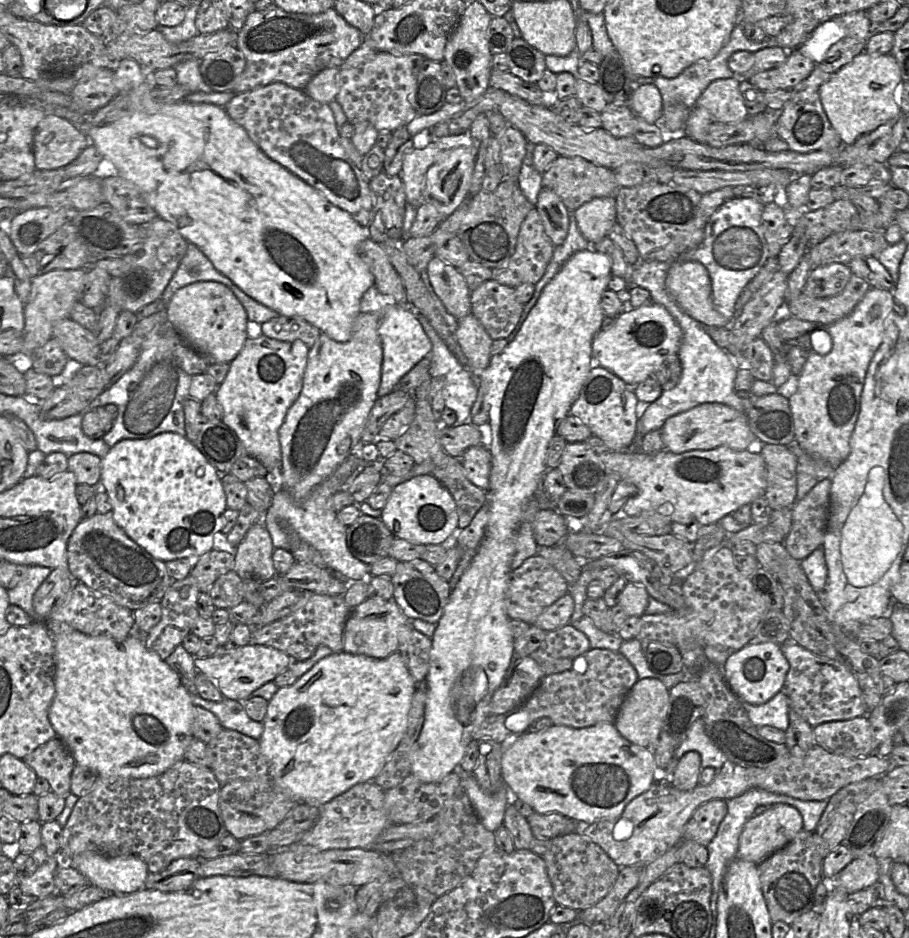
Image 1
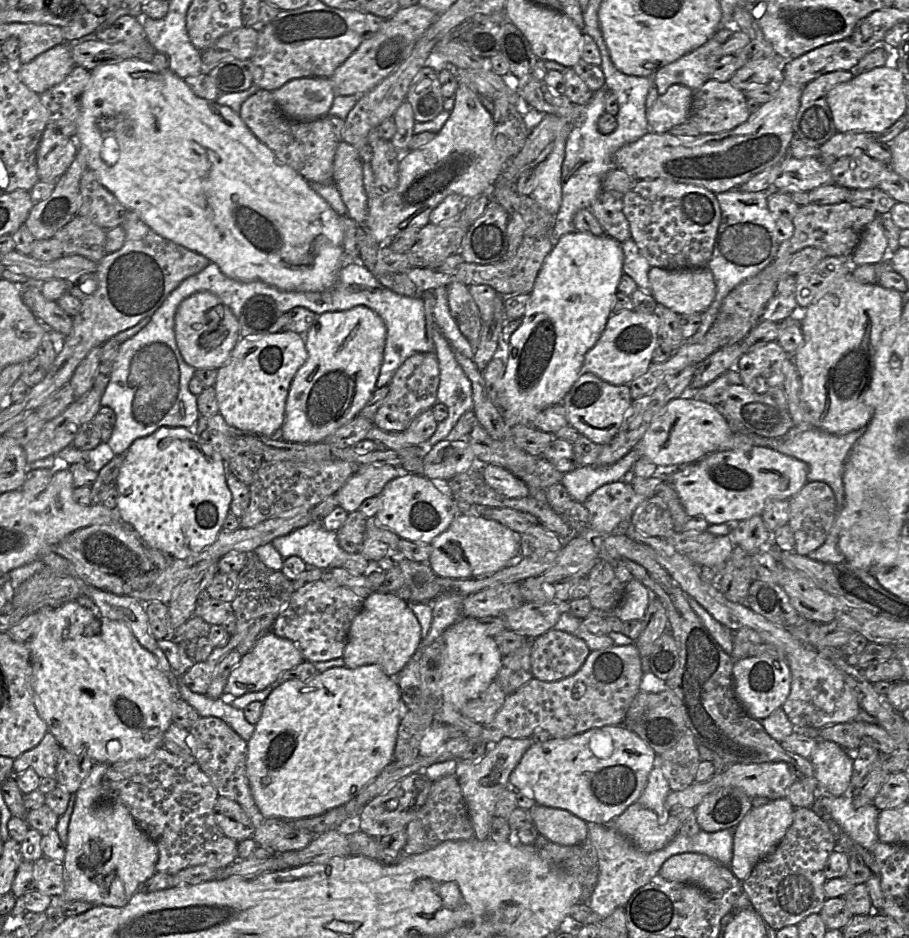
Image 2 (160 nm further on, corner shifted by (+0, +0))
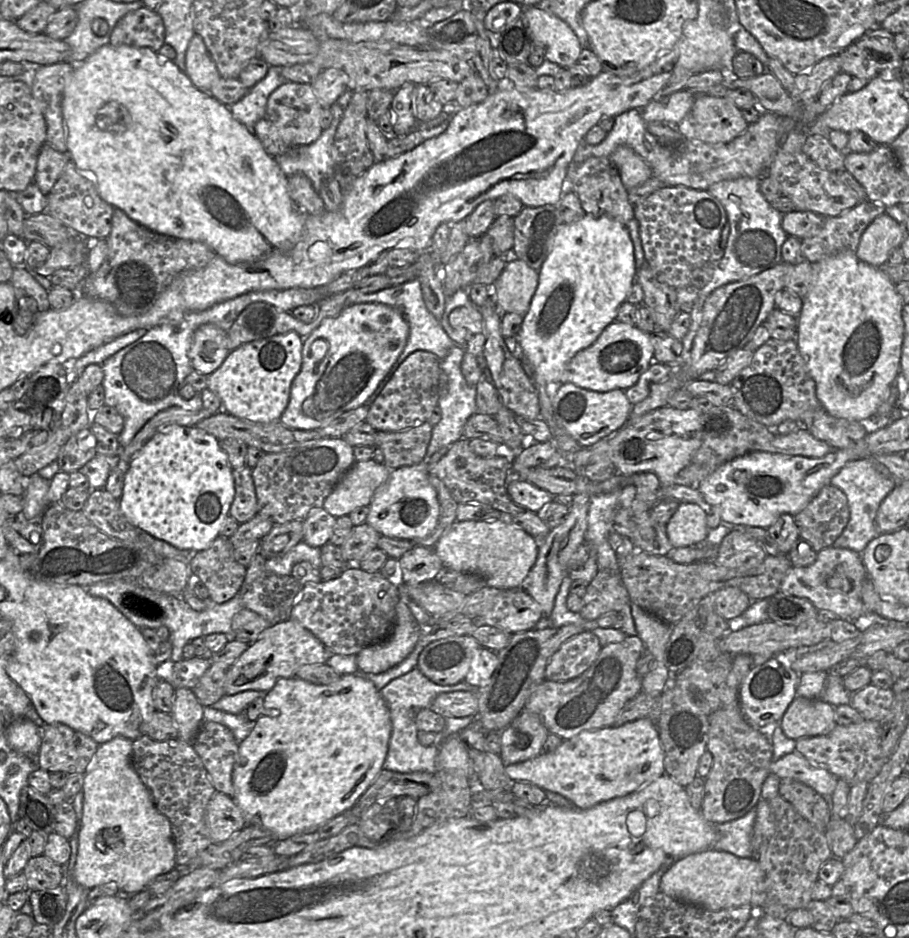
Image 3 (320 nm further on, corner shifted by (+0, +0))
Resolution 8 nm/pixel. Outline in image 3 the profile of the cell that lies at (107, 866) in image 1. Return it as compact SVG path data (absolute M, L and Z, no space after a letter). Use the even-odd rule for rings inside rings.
M116 736L100 744L84 774L82 825L72 877L77 884L89 889L115 882L120 891L137 894L157 876L176 867L171 823L157 809L150 791L135 771L131 761L132 746L133 741L124 736Z

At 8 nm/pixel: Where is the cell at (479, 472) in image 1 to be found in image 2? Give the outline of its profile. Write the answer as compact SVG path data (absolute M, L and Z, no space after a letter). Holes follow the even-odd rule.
M494 464L477 466L481 466L485 482L499 494L510 499L529 497L528 486L505 468Z

